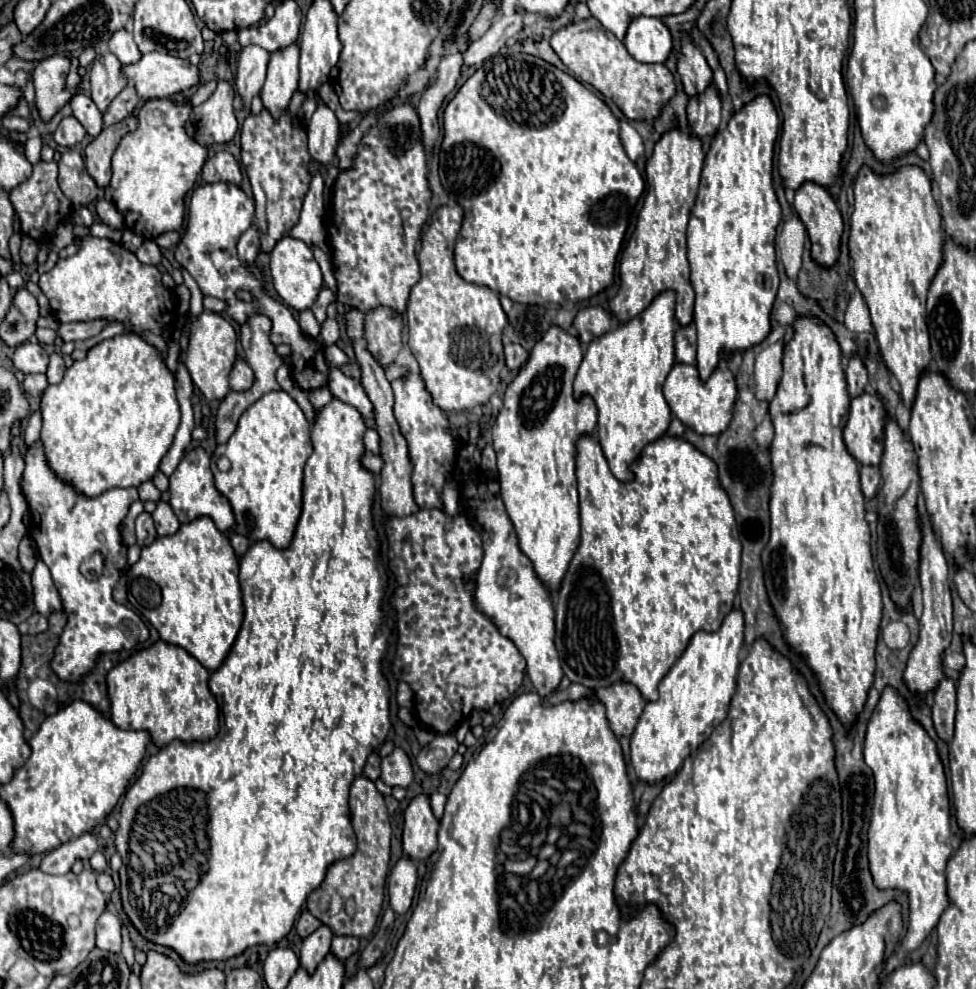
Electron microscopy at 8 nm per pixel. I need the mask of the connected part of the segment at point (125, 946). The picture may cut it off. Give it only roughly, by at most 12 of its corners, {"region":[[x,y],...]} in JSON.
{"region":[[122,925],[122,955],[134,965],[134,947],[128,927]]}

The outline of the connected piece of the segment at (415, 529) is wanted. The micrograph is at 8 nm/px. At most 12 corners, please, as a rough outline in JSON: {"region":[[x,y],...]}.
{"region":[[466,517],[386,519],[392,673],[450,733],[526,661],[476,611]]}

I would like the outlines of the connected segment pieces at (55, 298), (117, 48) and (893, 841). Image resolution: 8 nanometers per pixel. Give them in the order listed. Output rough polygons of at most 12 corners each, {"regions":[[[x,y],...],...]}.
{"regions":[[[86,235],[40,275],[60,323],[102,317],[166,357],[176,311],[154,265]],[[128,29],[112,33],[108,49],[120,63],[142,57]],[[898,689],[868,721],[868,859],[906,889],[904,965],[948,905],[950,803]]]}

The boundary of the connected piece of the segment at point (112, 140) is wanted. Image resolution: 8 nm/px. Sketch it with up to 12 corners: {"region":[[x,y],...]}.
{"region":[[136,115],[104,127],[86,147],[86,169],[108,187],[110,159],[120,137],[134,131]]}

